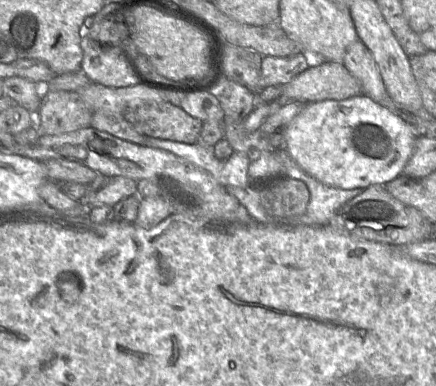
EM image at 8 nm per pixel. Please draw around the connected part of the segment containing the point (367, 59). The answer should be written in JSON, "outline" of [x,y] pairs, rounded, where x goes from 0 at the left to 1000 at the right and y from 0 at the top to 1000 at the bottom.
{"outline":[[[828,104],[796,122],[784,163],[826,212],[830,244],[865,267],[892,251],[856,142]]]}

